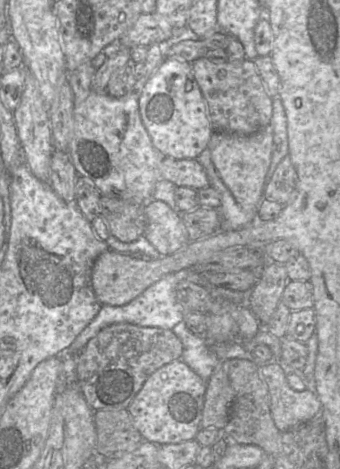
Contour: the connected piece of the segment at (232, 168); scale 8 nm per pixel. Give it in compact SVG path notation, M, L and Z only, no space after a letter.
M271 123L252 135L213 132L208 144L212 162L237 204L248 213L256 213L263 199L265 176L271 162L273 131Z

